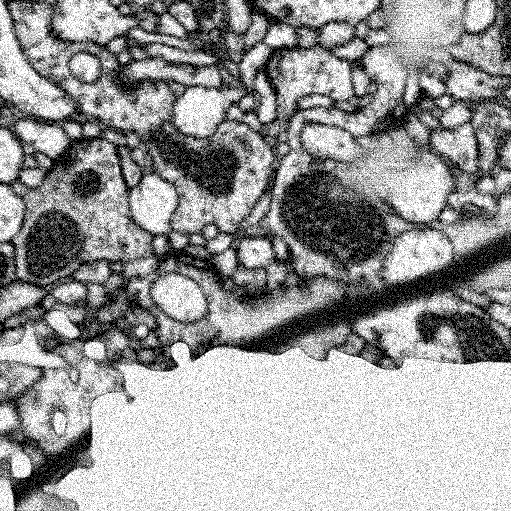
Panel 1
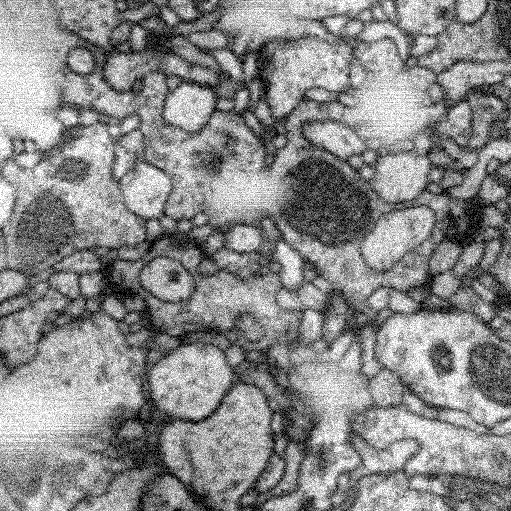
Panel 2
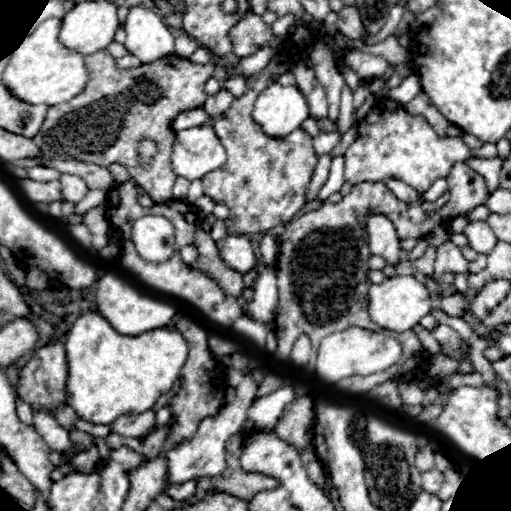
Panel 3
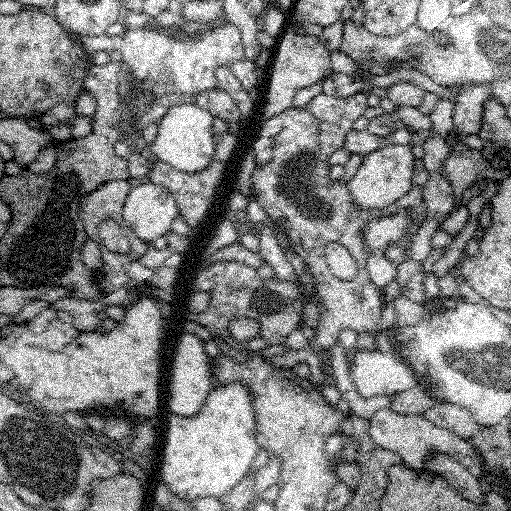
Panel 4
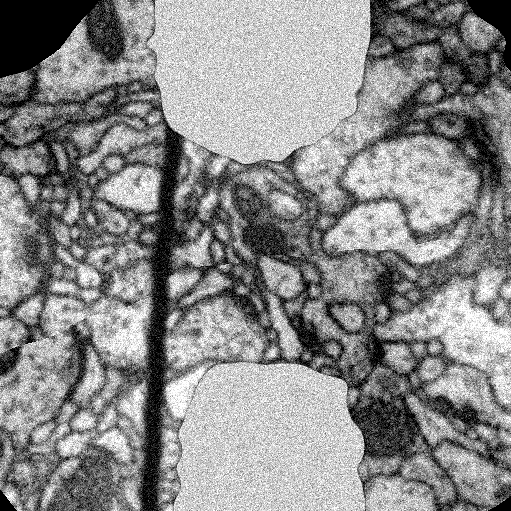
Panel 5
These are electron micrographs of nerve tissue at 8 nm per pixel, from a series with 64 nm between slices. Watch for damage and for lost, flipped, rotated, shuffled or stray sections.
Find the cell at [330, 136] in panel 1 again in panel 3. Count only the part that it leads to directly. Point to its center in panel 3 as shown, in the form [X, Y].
[383, 240]

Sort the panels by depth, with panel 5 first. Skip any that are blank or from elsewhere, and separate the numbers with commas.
5, 4, 3, 2, 1

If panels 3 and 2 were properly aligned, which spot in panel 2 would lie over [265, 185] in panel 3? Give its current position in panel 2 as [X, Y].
[219, 176]

